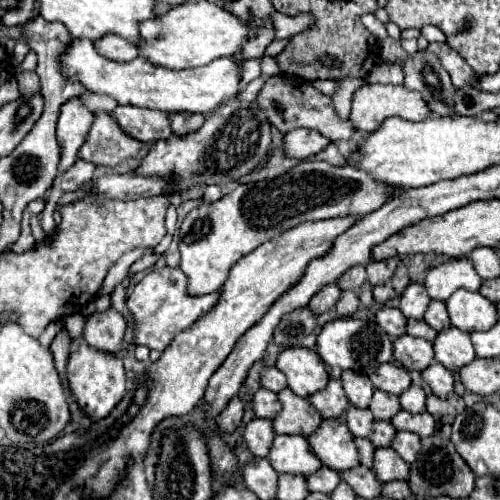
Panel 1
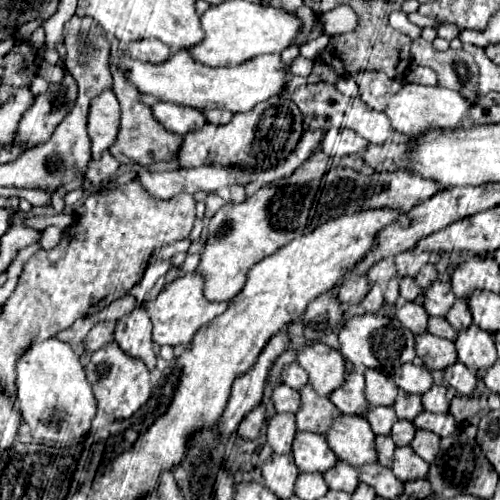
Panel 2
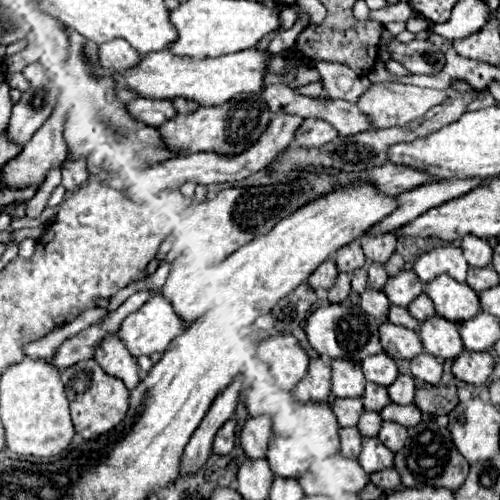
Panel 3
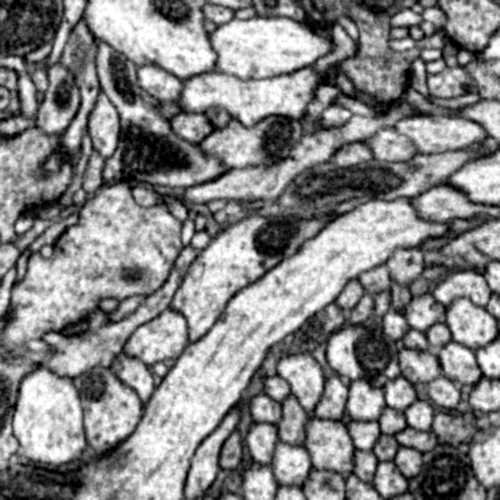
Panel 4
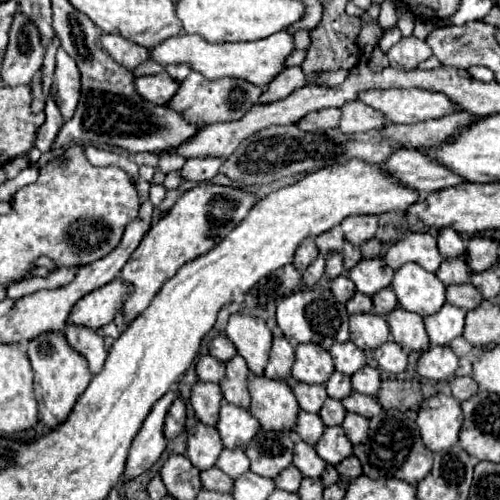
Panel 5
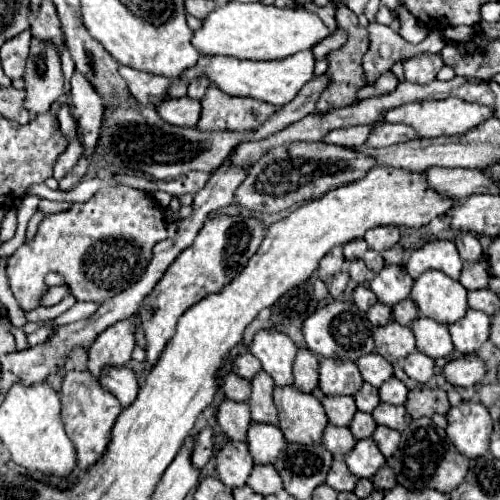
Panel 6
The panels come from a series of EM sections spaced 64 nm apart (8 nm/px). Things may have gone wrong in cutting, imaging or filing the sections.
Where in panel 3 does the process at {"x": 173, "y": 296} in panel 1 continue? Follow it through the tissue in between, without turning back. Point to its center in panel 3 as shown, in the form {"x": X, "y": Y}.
{"x": 147, "y": 333}

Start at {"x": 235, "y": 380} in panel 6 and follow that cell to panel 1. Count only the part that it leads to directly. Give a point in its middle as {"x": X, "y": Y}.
{"x": 266, "y": 404}

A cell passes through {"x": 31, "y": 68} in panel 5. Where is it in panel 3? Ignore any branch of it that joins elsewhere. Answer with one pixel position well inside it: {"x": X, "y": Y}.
{"x": 32, "y": 112}

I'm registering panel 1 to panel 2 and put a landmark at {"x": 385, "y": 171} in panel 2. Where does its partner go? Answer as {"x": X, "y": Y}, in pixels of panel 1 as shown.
{"x": 356, "y": 171}

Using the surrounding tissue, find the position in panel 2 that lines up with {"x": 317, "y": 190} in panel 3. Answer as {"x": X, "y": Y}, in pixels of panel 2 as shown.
{"x": 350, "y": 197}

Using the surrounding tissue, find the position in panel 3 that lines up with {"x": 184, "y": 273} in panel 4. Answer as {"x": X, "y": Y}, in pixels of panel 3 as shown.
{"x": 167, "y": 266}

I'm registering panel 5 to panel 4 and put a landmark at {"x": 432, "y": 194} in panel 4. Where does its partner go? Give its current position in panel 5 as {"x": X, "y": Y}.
{"x": 388, "y": 161}

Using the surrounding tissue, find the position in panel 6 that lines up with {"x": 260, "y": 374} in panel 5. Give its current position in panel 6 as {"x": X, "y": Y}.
{"x": 292, "y": 393}

